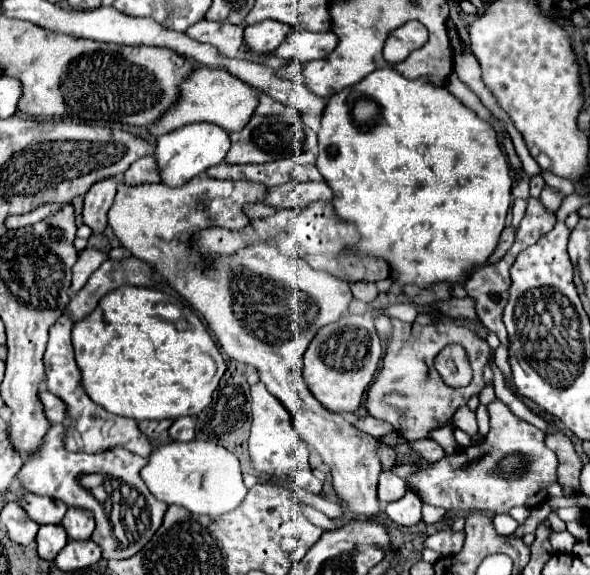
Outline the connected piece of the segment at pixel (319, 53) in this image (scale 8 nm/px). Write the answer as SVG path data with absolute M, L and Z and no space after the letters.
M291 31L287 41L273 51L275 57L281 59L297 59L297 61L313 61L323 59L331 49L335 49L337 37L331 31L311 33L311 31Z

